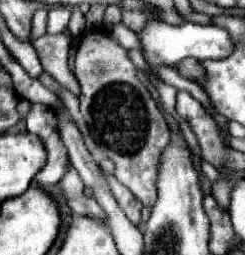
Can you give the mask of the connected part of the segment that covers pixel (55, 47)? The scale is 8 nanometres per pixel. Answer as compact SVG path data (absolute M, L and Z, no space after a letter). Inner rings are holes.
M46 33L44 37L40 37L34 43L34 47L36 47L36 53L38 53L46 73L52 75L74 97L80 97L80 83L74 77L74 73L70 73L70 67L68 67L70 43L68 43L66 35L48 35Z

